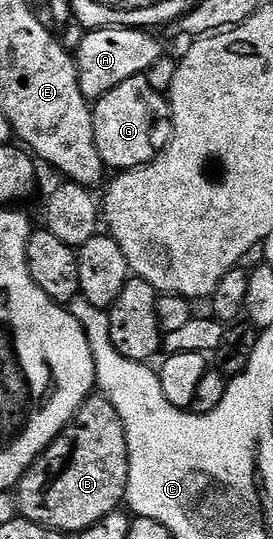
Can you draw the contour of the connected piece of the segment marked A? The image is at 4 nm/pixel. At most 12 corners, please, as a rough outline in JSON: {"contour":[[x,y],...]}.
{"contour":[[91,29],[74,48],[79,88],[98,101],[163,55],[152,32]]}

